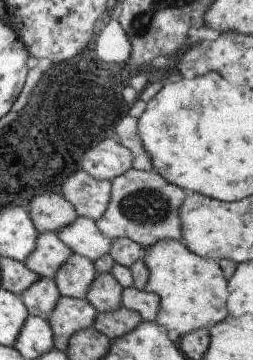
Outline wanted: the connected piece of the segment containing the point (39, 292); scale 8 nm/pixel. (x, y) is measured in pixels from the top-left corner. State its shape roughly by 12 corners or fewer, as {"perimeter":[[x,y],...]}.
{"perimeter":[[53,278],[37,280],[19,298],[32,314],[46,320],[60,292]]}

